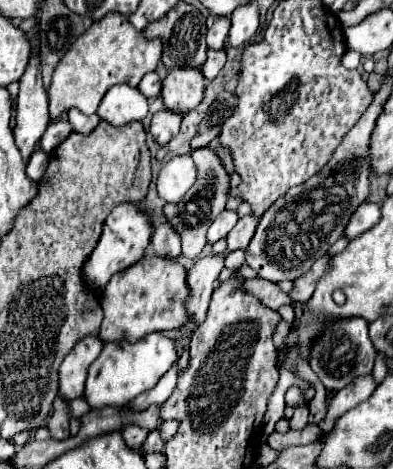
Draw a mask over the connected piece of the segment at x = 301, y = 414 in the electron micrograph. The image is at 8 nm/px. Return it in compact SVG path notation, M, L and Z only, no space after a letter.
M307 406L295 408L292 419L290 419L290 428L293 430L302 430L307 424L309 417L309 408Z

